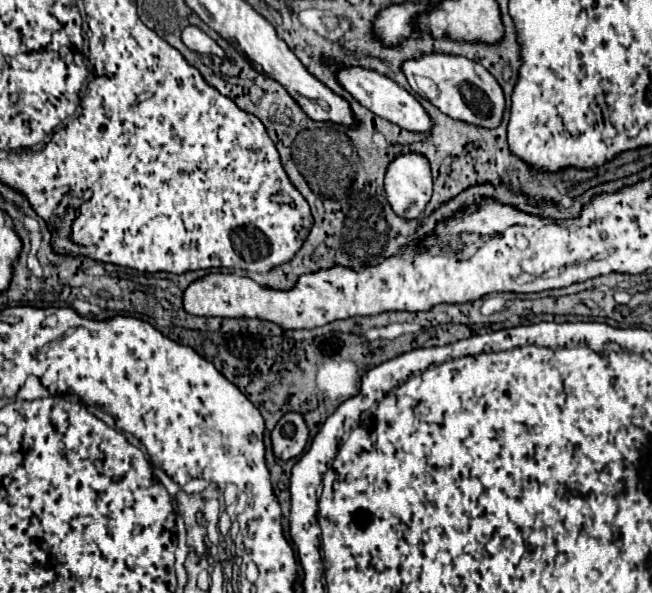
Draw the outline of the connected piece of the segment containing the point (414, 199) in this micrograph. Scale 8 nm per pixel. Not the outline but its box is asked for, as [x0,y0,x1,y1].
[384,154,432,218]

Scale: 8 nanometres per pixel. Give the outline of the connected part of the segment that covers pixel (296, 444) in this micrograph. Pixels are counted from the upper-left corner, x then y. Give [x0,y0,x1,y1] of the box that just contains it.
[272,412,310,460]

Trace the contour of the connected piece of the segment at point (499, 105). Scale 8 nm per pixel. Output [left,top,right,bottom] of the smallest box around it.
[400,52,504,128]

